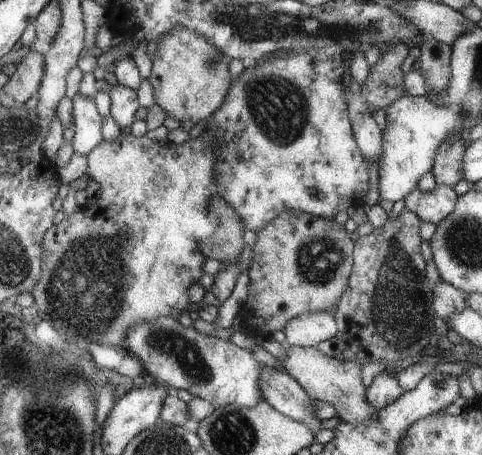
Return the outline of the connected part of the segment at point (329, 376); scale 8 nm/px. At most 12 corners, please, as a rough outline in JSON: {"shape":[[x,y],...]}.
{"shape":[[284,345],[285,371],[315,402],[363,423],[377,415],[365,401],[357,361]]}

